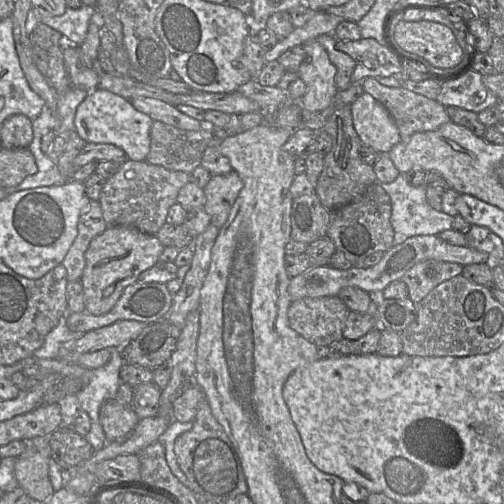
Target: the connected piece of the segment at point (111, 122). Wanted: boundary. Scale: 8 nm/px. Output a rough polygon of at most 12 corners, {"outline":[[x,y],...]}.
{"outline":[[95,89],[74,129],[89,143],[145,161],[153,119],[131,101]]}

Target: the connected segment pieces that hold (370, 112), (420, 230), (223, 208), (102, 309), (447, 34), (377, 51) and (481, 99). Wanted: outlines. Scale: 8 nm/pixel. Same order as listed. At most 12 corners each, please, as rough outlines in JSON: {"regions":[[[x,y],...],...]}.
{"regions":[[[363,93],[351,104],[363,145],[388,153],[401,141],[387,109]],[[403,173],[380,184],[391,200],[393,246],[452,229],[428,204],[426,187]],[[232,170],[211,176],[204,210],[220,229],[243,187]],[[108,226],[85,252],[84,307],[109,312],[154,266],[156,235]],[[430,20],[391,24],[395,44],[440,74],[463,66],[453,31]],[[373,38],[337,41],[355,62],[352,83],[401,74],[402,62]],[[472,70],[441,84],[437,101],[479,113],[499,99]]]}

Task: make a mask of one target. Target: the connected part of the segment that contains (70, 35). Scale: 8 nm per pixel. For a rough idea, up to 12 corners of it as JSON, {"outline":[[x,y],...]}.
{"outline":[[82,4],[64,14],[40,17],[40,22],[60,32],[67,44],[86,38],[96,8]]}

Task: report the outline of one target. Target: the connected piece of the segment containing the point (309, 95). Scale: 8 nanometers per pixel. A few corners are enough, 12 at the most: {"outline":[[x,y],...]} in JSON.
{"outline":[[316,40],[305,43],[297,73],[306,85],[300,105],[327,109],[339,91],[336,67]]}

